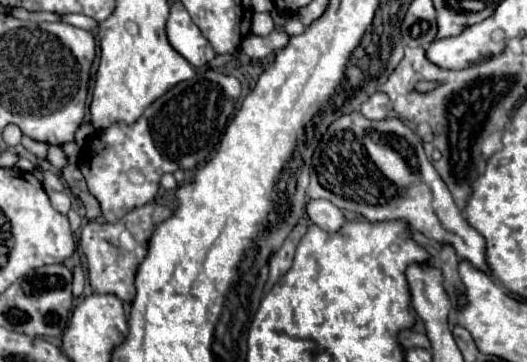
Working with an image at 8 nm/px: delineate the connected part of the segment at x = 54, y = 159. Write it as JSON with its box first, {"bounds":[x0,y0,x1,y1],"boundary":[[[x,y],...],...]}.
{"bounds":[47,146,67,168],"boundary":[[[49,146],[49,154],[47,154],[47,160],[55,166],[55,168],[63,168],[67,164],[67,158],[65,154],[57,148],[57,146]]]}

